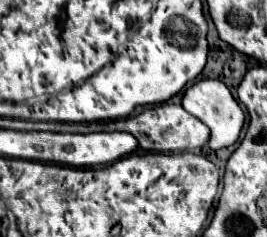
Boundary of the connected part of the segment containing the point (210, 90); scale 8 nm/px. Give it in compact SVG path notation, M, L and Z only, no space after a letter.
M202 79L198 83L194 83L192 87L188 87L184 91L182 97L182 107L194 115L196 119L200 119L204 125L208 125L210 129L210 139L208 139L208 147L218 151L222 147L230 147L238 141L240 131L244 127L244 111L238 105L238 101L232 97L232 93L228 91L228 87L218 81L218 79Z

